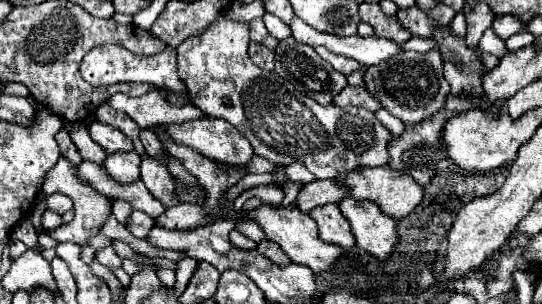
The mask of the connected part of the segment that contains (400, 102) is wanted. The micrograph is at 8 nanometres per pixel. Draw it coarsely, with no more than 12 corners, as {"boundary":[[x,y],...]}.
{"boundary":[[438,48],[400,52],[364,72],[392,116],[416,124],[450,92]]}

